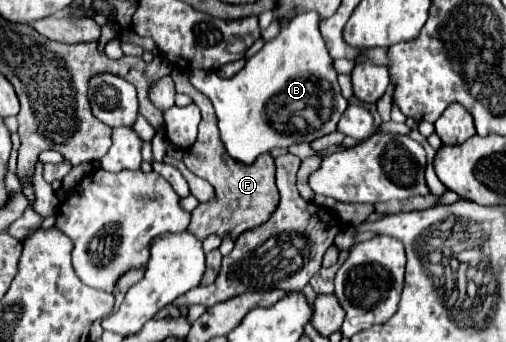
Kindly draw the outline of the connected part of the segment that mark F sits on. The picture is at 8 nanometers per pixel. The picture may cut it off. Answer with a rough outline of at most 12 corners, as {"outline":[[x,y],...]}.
{"outline":[[172,71],[202,111],[184,163],[214,187],[190,233],[236,241],[278,207],[274,159],[226,157],[210,99]]}

